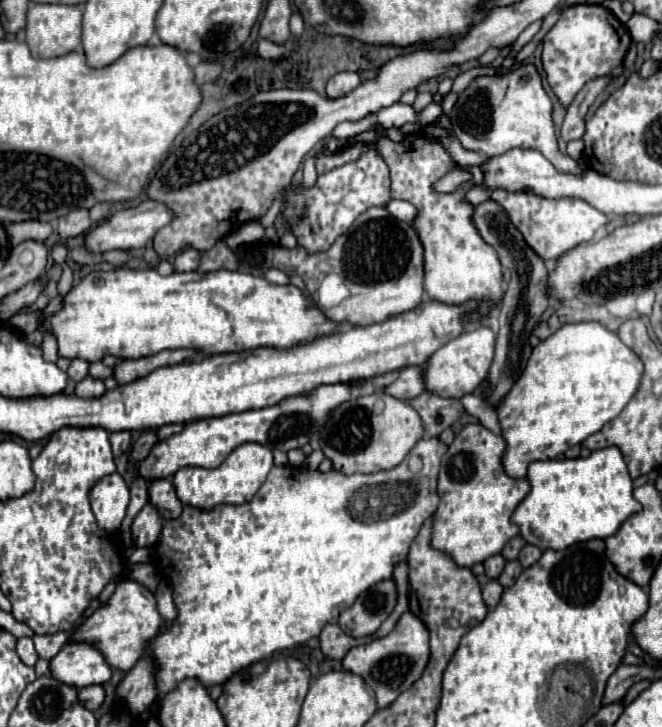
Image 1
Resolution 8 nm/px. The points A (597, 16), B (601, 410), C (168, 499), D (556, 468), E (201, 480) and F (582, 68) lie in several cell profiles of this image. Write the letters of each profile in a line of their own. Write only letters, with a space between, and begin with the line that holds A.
A F
B
C
D
E

